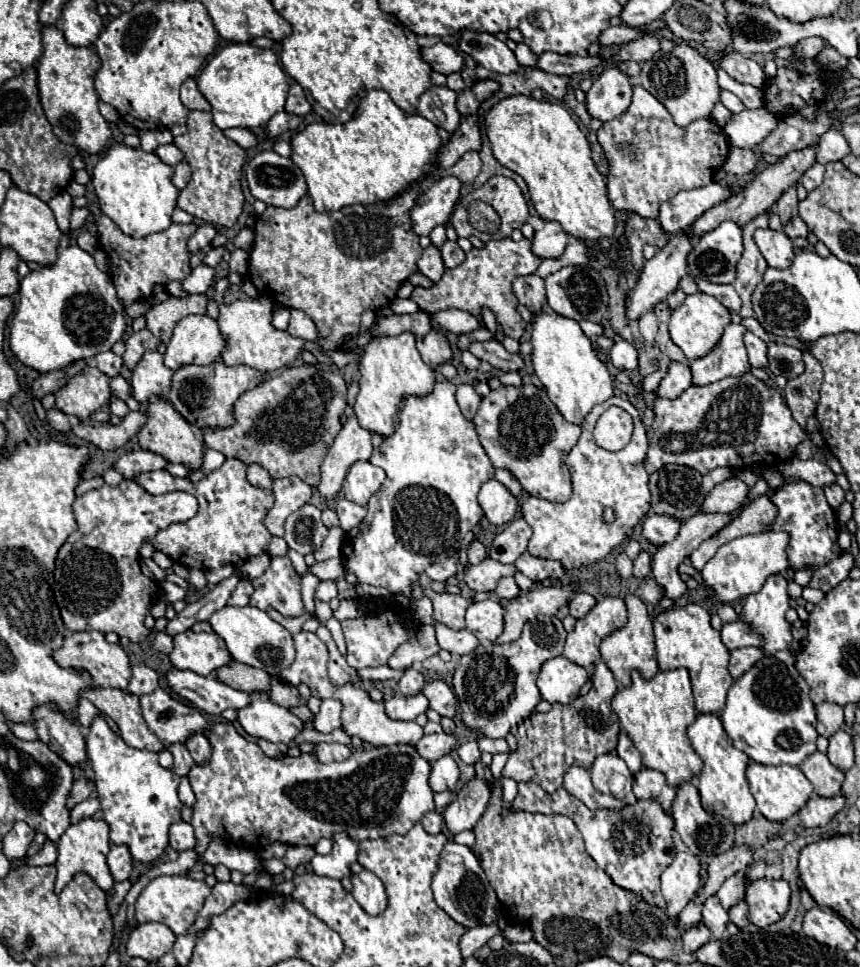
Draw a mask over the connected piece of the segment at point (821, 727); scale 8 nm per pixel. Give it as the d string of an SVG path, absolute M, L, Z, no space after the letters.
M821 702L815 706L817 710L817 732L825 738L833 736L843 724L843 708L833 702Z

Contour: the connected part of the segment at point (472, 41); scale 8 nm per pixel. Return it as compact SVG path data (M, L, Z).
M459 30L455 36L457 36L457 48L463 54L469 54L479 66L495 74L511 74L519 70L515 54L507 48L505 42L497 40L493 34Z

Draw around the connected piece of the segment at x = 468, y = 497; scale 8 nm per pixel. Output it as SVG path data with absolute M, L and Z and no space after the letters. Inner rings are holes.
M443 380L443 382L435 382L435 388L433 392L425 394L425 396L407 396L405 402L403 402L403 408L401 408L401 414L399 414L399 426L395 428L395 434L385 438L383 444L379 448L375 448L373 456L371 456L371 464L383 468L387 472L387 480L381 484L381 488L371 496L369 504L367 504L367 516L365 520L359 524L359 530L351 530L347 532L345 536L345 542L343 542L343 548L341 548L341 558L343 558L343 564L349 572L345 572L345 580L353 586L351 590L359 596L359 598L365 598L365 600L375 600L375 602L385 602L391 598L391 592L393 594L409 594L409 586L413 582L417 582L417 576L433 562L445 562L447 558L455 558L459 548L461 548L461 542L465 538L465 534L469 530L475 528L475 524L483 518L483 508L479 506L477 502L477 494L479 494L479 488L483 482L487 482L487 478L493 478L495 476L495 470L487 458L487 452L483 450L481 442L479 442L479 436L475 434L475 426L473 426L472 420L467 420L461 410L459 410L459 404L455 400L455 390L457 386L449 380Z

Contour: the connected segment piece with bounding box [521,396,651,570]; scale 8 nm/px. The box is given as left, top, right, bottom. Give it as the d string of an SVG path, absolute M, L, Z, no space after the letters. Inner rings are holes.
M611 396L603 404L595 406L591 414L587 414L581 428L583 428L581 438L565 460L573 480L571 498L567 502L547 502L547 500L531 496L521 504L521 514L527 520L527 524L533 528L533 536L529 540L527 550L537 558L559 560L567 570L605 558L611 550L615 550L627 538L629 530L651 508L649 506L651 496L647 486L649 476L643 466L645 454L647 454L647 436L645 436L645 426L641 422L637 408L621 396ZM611 404L627 410L635 422L631 446L625 446L619 452L605 452L603 448L595 446L591 436L599 414L603 414ZM605 508L613 508L613 514L615 514L613 522L603 520Z

